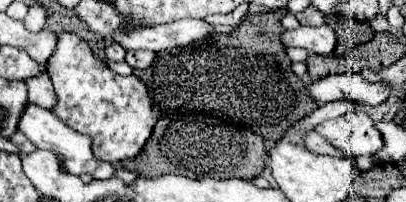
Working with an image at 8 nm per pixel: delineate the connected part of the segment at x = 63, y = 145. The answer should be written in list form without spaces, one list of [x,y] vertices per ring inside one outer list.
[[[28,104],[20,122],[18,122],[18,130],[24,132],[28,136],[28,140],[36,146],[36,148],[44,148],[50,150],[54,154],[58,154],[62,158],[62,162],[66,164],[66,172],[80,176],[80,174],[90,174],[96,180],[108,180],[114,176],[114,172],[120,168],[120,164],[108,164],[104,160],[98,160],[92,152],[92,138],[84,136],[72,128],[68,128],[56,114],[52,114],[50,110],[44,110],[36,104]]]

